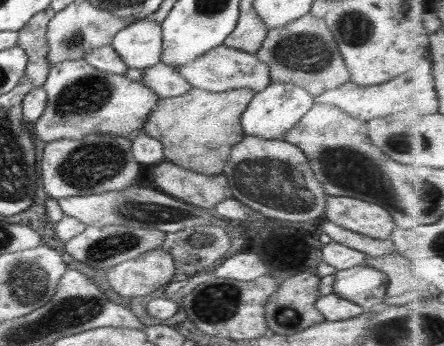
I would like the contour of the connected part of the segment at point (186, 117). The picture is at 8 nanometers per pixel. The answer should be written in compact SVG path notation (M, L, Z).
M191 88L186 94L157 99L157 107L145 119L143 131L163 145L167 161L206 175L224 173L231 147L243 139L241 115L256 92L249 88L208 92Z

